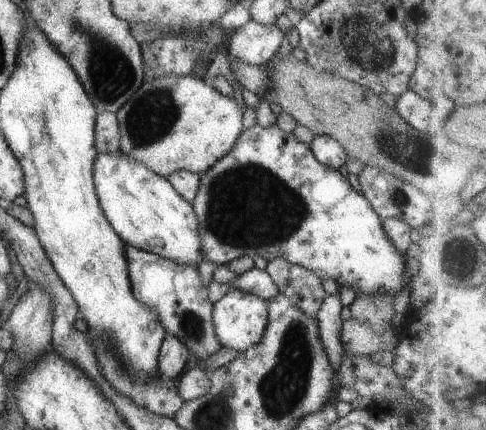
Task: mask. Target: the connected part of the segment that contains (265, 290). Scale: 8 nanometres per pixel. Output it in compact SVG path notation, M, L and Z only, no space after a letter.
M256 266L245 273L240 273L238 278L230 283L230 286L232 289L240 289L244 292L255 294L266 302L270 302L281 293L278 285L266 272L266 269L259 269Z

